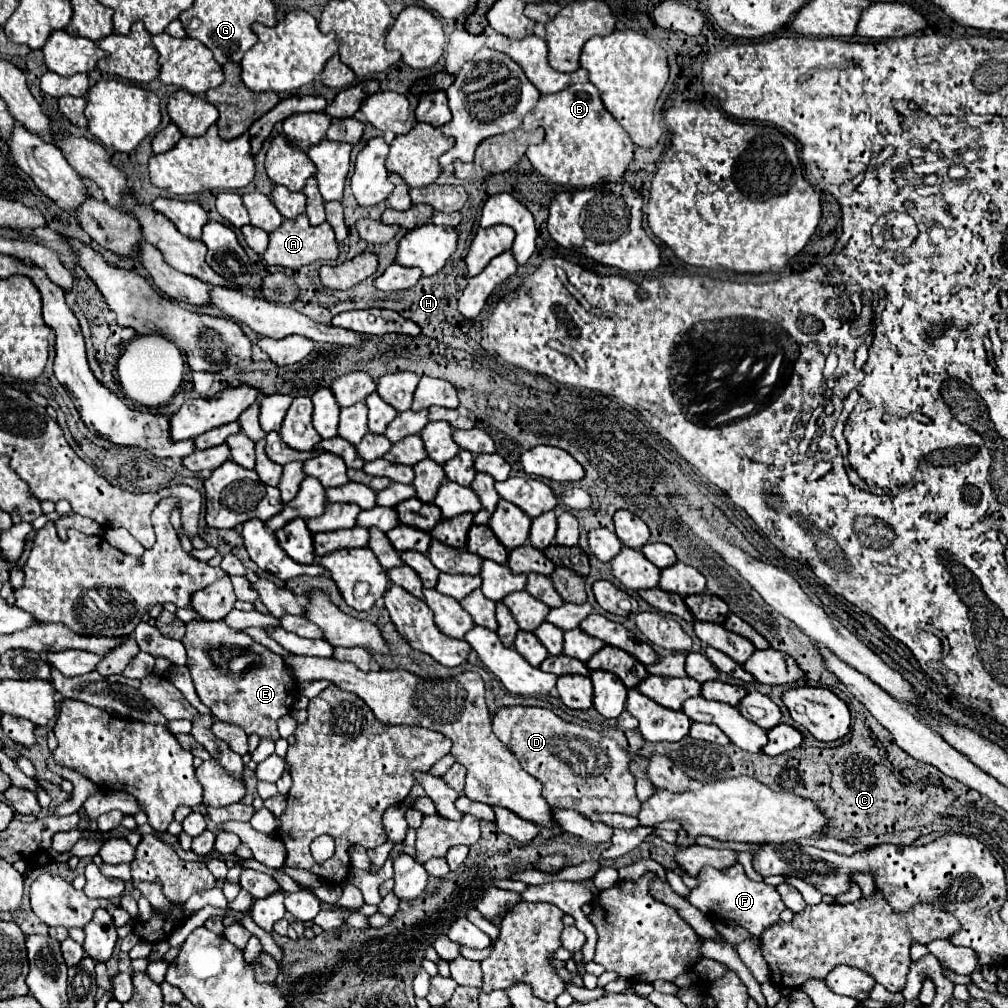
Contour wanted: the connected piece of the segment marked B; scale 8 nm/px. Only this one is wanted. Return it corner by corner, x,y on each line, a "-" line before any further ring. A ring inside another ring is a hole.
573,83
561,93
553,95
541,95
533,109
533,117
539,121
539,125
545,129
545,141
541,145
531,145
527,149
527,157
531,165
549,181
565,187
565,189
591,189
599,187
605,181
621,181
623,173
627,171
629,163
633,161
633,141
625,133
625,129
613,119
613,115
607,113
603,107
597,87
587,83

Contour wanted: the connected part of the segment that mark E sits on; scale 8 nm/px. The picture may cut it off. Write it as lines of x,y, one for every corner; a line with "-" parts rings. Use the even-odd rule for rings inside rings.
191,621
183,637
183,645
189,657
189,671
199,699
211,709
213,717
225,723
233,723
245,729
247,735
257,733
261,739
279,739
277,721
287,715
293,707
293,689
295,681
285,671
283,659
269,651
267,647
255,643
243,631
229,629
223,621
-
231,651
239,651
241,657
259,655
261,663
251,665
249,669
235,673
231,669
231,659
239,657

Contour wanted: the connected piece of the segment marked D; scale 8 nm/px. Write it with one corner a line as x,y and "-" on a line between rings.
503,707
493,717
493,733
517,755
519,763
543,785
543,799
551,807
575,809
583,815
591,813
625,813
637,815
641,801
635,795
635,779
629,773
629,755
613,739
599,735
597,731
581,725
573,725
557,717
553,711
543,707

